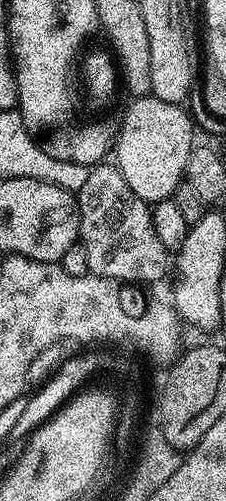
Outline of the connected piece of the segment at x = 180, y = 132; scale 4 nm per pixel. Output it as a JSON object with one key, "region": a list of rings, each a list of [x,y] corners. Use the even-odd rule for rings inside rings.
{"region":[[[154,96],[137,98],[130,104],[123,123],[117,126],[117,137],[113,142],[114,165],[119,167],[121,176],[125,176],[125,184],[129,184],[143,202],[168,201],[184,181],[185,164],[193,148],[191,118],[182,105]]]}

